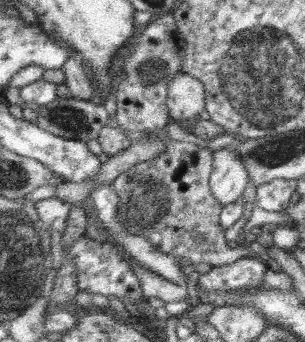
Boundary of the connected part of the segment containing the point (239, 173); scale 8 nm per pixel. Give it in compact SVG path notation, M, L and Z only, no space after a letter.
M222 148L215 152L215 170L212 176L212 189L215 196L224 204L239 202L252 180L250 169L235 148Z

